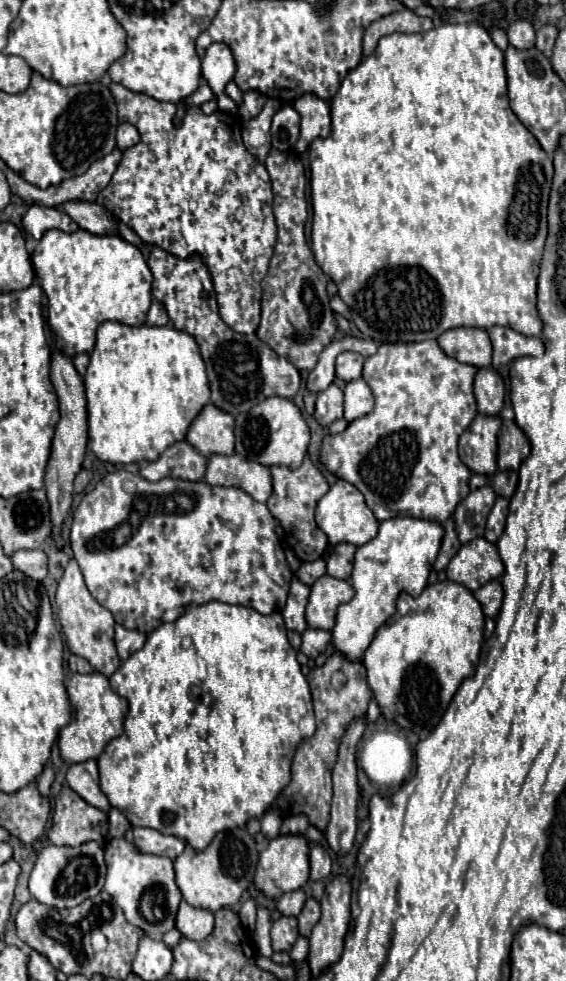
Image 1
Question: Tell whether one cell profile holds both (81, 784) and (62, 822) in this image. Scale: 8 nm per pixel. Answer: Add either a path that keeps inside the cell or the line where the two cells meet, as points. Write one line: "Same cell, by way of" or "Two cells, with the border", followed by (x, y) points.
Two cells, with the border (65, 783), (69, 784), (69, 787), (79, 797), (85, 799), (89, 805), (100, 809)

